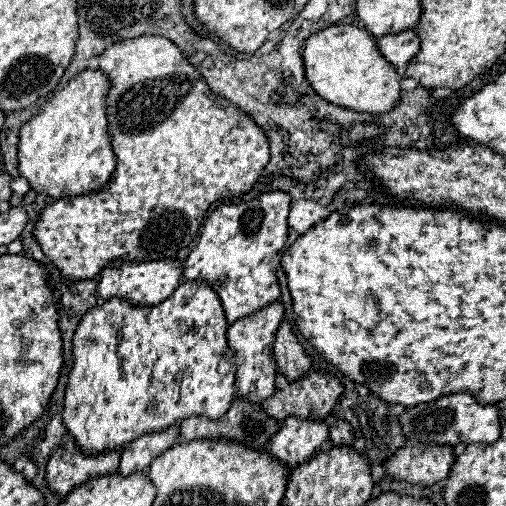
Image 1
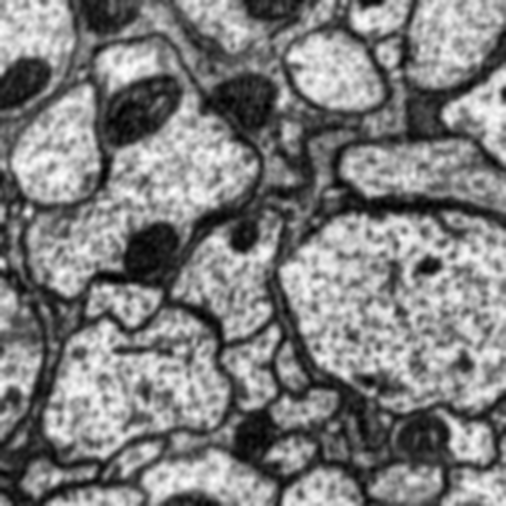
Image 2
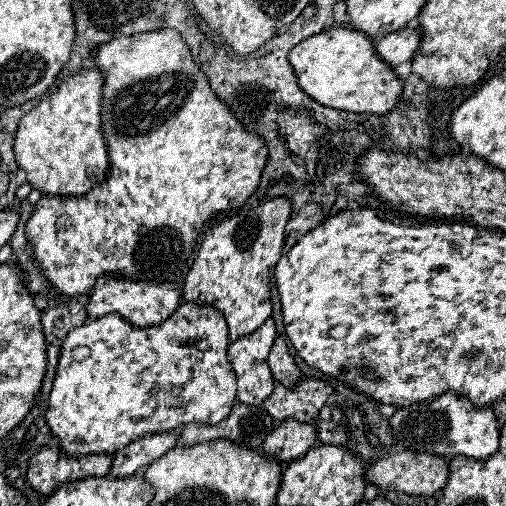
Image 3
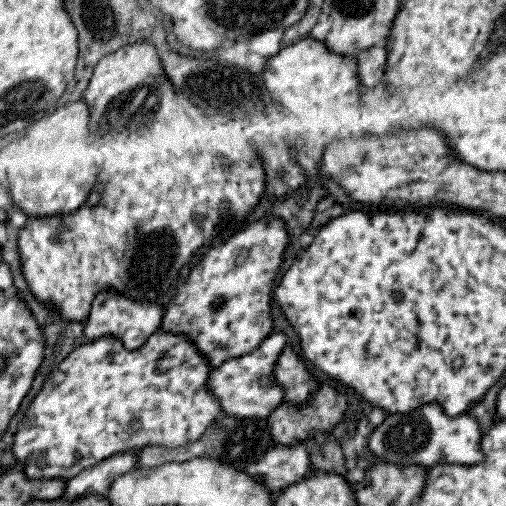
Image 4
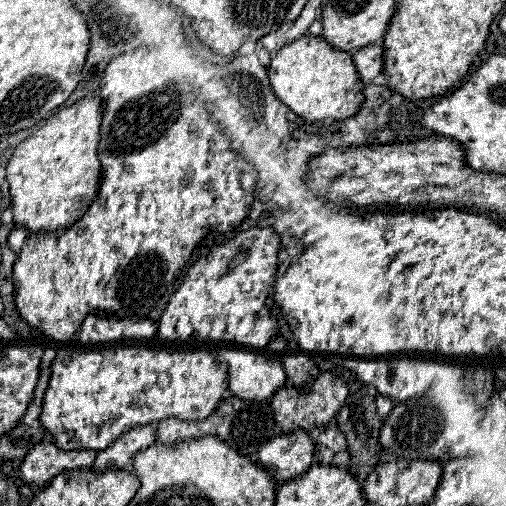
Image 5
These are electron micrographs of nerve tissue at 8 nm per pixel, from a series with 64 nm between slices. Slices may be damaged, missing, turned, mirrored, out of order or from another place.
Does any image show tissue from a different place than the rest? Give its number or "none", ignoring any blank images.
none

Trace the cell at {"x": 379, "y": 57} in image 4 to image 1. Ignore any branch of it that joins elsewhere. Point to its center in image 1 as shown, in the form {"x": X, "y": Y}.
{"x": 397, "y": 49}

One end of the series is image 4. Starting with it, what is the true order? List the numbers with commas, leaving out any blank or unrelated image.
4, 5, 2, 3, 1

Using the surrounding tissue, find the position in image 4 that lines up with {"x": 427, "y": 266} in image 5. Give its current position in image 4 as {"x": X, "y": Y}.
{"x": 434, "y": 266}

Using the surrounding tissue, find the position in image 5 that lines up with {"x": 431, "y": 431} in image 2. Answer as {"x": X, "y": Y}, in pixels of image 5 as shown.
{"x": 433, "y": 415}

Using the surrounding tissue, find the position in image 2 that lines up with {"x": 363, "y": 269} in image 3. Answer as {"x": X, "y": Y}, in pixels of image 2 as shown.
{"x": 368, "y": 269}

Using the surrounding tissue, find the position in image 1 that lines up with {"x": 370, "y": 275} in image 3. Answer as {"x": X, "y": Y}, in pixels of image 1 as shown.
{"x": 372, "y": 275}

